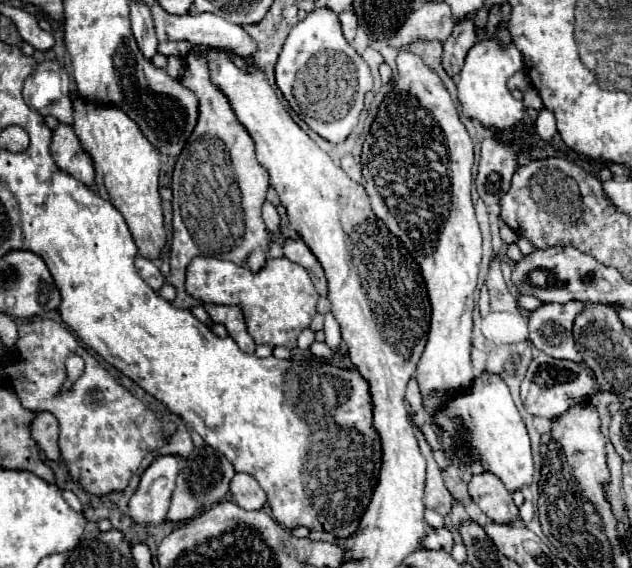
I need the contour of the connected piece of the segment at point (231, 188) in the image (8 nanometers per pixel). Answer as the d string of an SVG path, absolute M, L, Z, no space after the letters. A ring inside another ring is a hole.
M193 46L193 50L183 58L185 72L179 78L179 82L189 88L197 100L199 100L199 120L195 124L195 130L191 132L185 150L187 154L179 154L173 170L173 204L179 210L179 216L183 224L173 224L173 242L171 242L171 274L169 282L177 288L177 298L173 300L179 308L193 308L199 304L193 296L185 290L185 278L187 278L187 266L197 256L213 256L219 260L229 260L239 266L249 268L251 272L259 272L267 258L269 258L269 234L261 218L261 206L265 202L265 194L269 188L269 172L265 166L261 166L255 158L255 142L245 130L245 126L237 120L227 96L211 82L211 72L207 64L207 52L211 48L207 46Z

